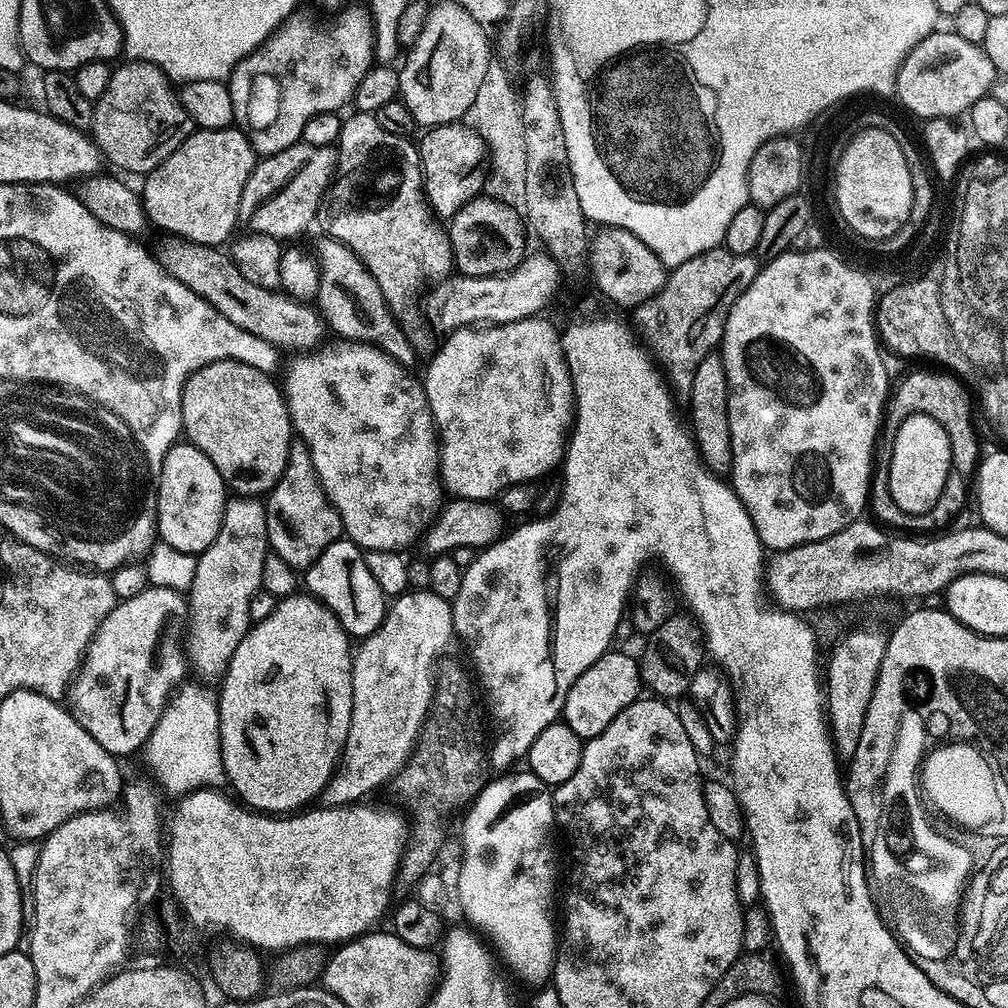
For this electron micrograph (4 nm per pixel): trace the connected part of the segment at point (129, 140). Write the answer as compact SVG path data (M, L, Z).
M128 60L124 65L113 67L110 86L106 86L106 94L94 101L94 118L90 135L100 149L101 157L108 160L121 173L140 172L147 174L153 172L163 160L170 158L174 150L183 140L194 131L194 125L188 111L182 106L177 89L167 74L158 67L145 60Z

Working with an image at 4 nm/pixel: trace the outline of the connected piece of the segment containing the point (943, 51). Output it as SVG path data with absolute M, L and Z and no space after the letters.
M937 30L916 43L902 62L894 96L909 108L907 111L913 117L925 121L936 117L956 118L959 112L967 113L978 98L989 95L995 80L998 80L996 67L981 45L966 42L966 38L951 30Z

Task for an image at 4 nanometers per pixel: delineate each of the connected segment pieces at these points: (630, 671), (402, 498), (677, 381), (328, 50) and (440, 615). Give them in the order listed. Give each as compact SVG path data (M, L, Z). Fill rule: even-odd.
M609 650L600 656L598 662L590 665L574 682L574 686L570 686L570 694L566 694L562 713L563 723L568 724L570 730L574 730L574 734L578 734L581 740L585 742L598 734L602 734L602 730L606 730L606 726L610 726L610 722L614 722L614 718L618 718L618 714L622 714L622 710L626 710L626 706L633 704L641 695L642 681L637 657L635 655L633 657L627 656L624 652L616 651Z
M333 339L333 344L317 347L303 353L304 364L296 368L296 372L288 372L282 379L284 400L288 404L288 417L292 419L295 435L308 447L310 458L314 462L316 477L320 480L322 490L328 501L336 507L337 514L344 527L343 535L365 550L408 550L412 543L419 541L428 531L429 524L436 519L441 507L440 492L442 479L440 475L440 442L436 430L436 422L432 419L432 411L426 398L421 377L411 376L409 369L390 358L382 349L373 344L361 344L358 340Z
M723 246L711 248L671 269L662 290L658 290L658 294L654 294L649 300L642 302L634 309L635 335L642 341L643 347L650 353L651 359L658 365L659 371L663 373L672 388L674 386L684 394L691 393L694 372L698 370L698 366L706 357L713 355L721 347L726 318L736 299L754 282L757 271L758 260L755 255L743 256L731 253Z
M344 6L335 16L332 28L320 28L310 13L293 12L249 56L244 56L228 77L235 123L247 129L252 151L261 157L301 143L306 122L314 114L340 112L343 104L355 97L363 76L372 69L376 33L371 11L364 6Z
M431 590L403 592L387 605L384 620L369 636L359 641L352 658L352 721L346 734L338 769L328 785L320 791L318 802L324 808L347 807L391 781L403 768L428 716L434 691L432 663L440 651L454 640L452 605Z

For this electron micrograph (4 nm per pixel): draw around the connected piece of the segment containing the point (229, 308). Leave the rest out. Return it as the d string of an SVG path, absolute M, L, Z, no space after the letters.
M168 234L163 238L165 240L154 248L154 255L166 274L178 278L182 286L190 286L190 290L210 302L218 314L230 318L234 326L242 326L242 330L280 348L284 346L306 350L319 343L317 340L320 328L322 329L322 317L315 307L299 300L291 300L283 291L254 286L250 278L242 278L231 255L219 247L199 244L187 240L185 236Z

